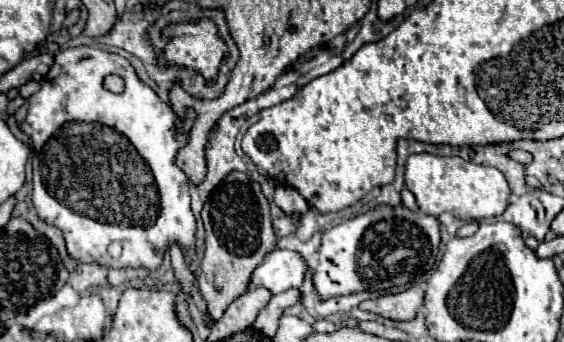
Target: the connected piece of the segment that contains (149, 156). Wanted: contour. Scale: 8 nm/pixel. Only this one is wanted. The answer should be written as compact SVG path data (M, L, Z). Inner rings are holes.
M82 45L82 47L74 47L74 49L66 49L66 51L60 51L54 55L54 65L52 69L48 71L48 75L42 79L42 87L38 93L34 93L30 99L28 99L28 115L26 119L20 123L20 129L22 133L26 133L32 141L32 167L34 167L34 191L32 191L32 203L38 211L38 217L42 217L42 221L50 223L50 225L56 225L62 233L64 233L64 239L66 239L66 247L68 247L68 253L70 257L74 257L76 261L82 261L82 263L98 263L102 267L148 267L148 269L156 269L160 263L162 263L162 253L168 249L168 245L172 241L180 243L180 247L186 247L186 249L194 249L194 233L196 233L196 219L192 215L192 209L190 209L190 191L188 191L188 181L186 181L186 175L174 165L174 157L178 153L178 149L186 143L186 131L190 129L192 121L194 121L194 111L188 109L188 115L186 115L186 121L180 121L172 107L164 101L160 101L160 97L148 87L144 85L136 73L134 73L134 67L120 55L114 55L114 53L106 53L106 51L100 51L100 49L94 49L90 45ZM108 73L118 73L124 83L126 83L126 89L122 95L114 95L110 91L106 91L102 87L102 81Z

